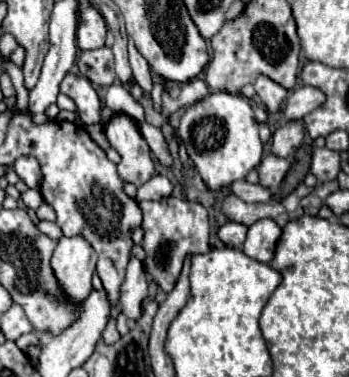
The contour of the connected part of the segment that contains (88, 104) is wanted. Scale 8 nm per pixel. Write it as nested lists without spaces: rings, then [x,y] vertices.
[[[67,73],[61,81],[61,93],[75,101],[83,125],[101,123],[101,99],[93,89],[91,81],[87,81],[87,77]]]

